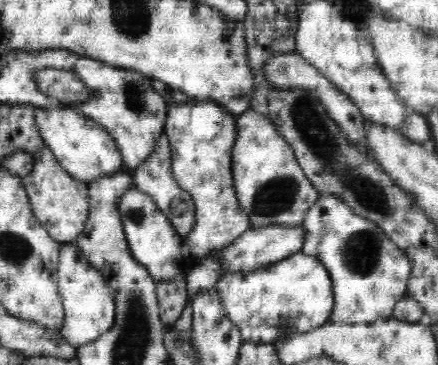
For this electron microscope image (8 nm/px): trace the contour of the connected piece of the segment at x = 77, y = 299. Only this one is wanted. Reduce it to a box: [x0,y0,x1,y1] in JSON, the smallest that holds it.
[56,242,116,348]

